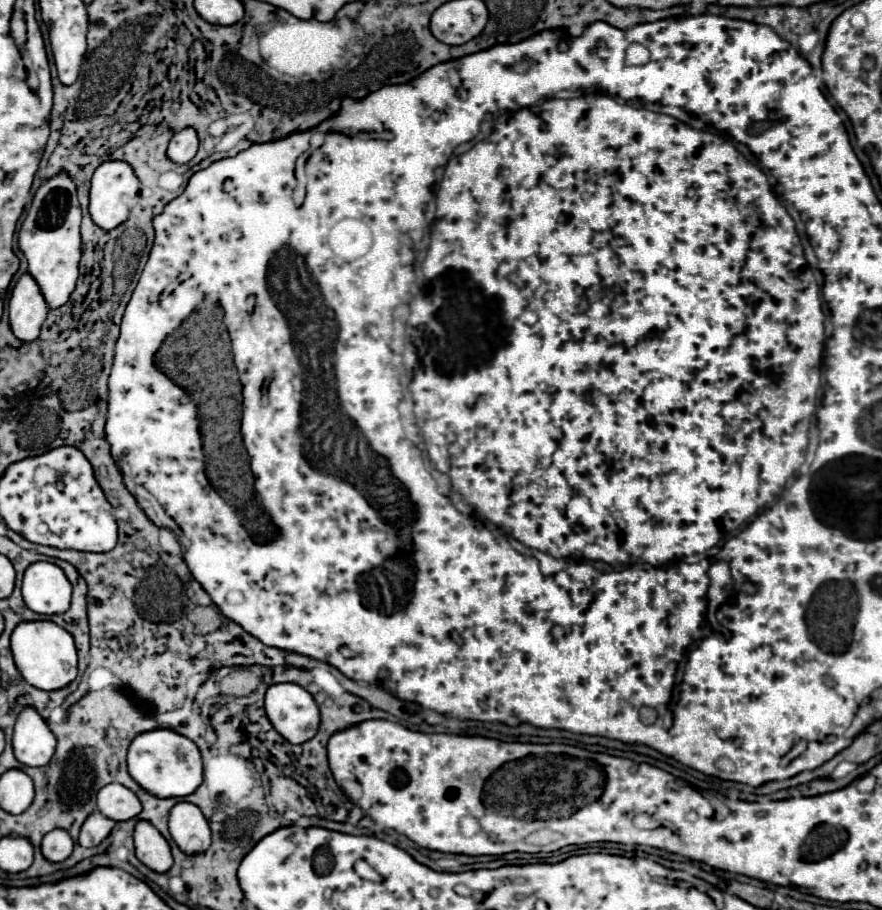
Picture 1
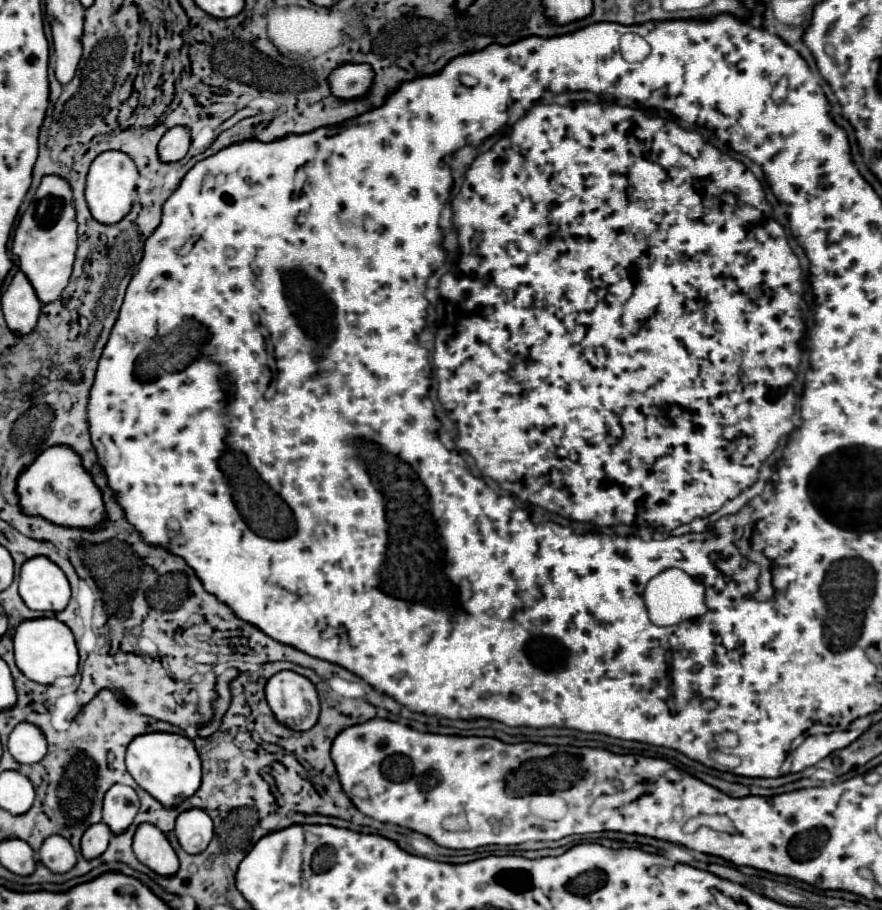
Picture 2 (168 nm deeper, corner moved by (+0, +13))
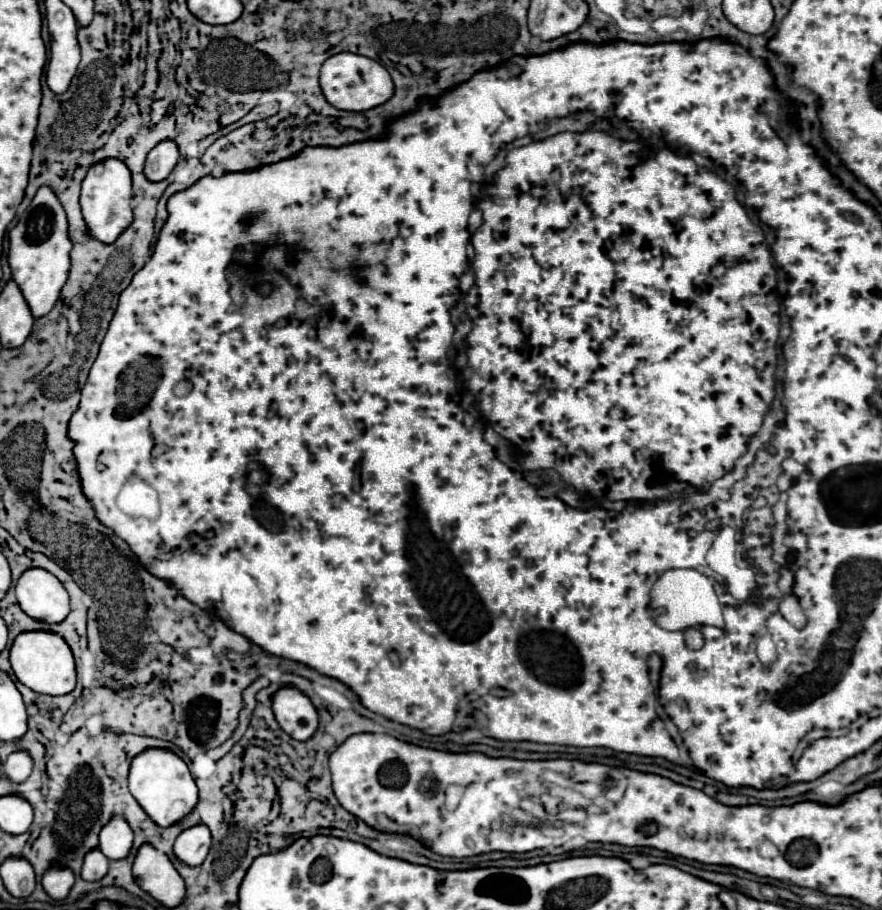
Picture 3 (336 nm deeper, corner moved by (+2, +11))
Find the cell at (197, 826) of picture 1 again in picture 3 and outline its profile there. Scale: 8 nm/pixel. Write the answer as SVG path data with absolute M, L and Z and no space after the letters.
M197 824L191 826L187 830L183 830L177 840L175 840L175 856L189 864L189 866L199 866L211 846L211 834L209 828L205 824Z

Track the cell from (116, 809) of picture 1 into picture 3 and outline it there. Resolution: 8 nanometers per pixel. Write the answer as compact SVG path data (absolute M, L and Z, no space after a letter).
M113 816L99 834L99 848L109 860L121 860L133 846L133 830L123 816Z

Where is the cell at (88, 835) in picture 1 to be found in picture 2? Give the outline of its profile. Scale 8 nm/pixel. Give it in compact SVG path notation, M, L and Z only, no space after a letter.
M103 822L89 826L81 840L81 852L83 852L85 860L93 860L93 858L101 856L107 850L109 840L111 840L111 830Z

